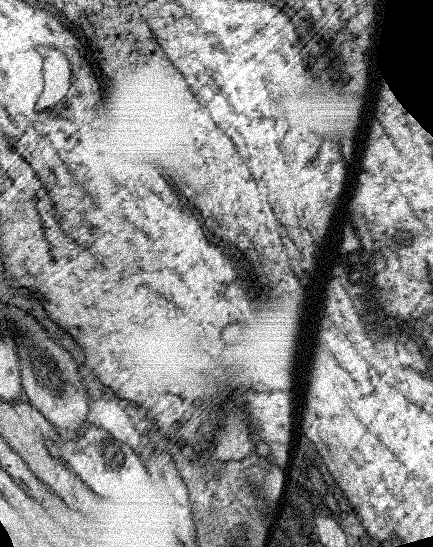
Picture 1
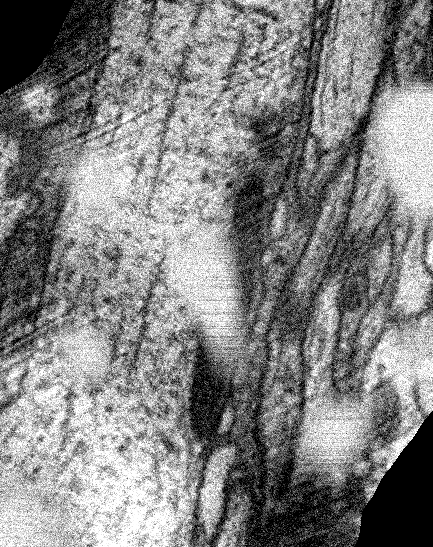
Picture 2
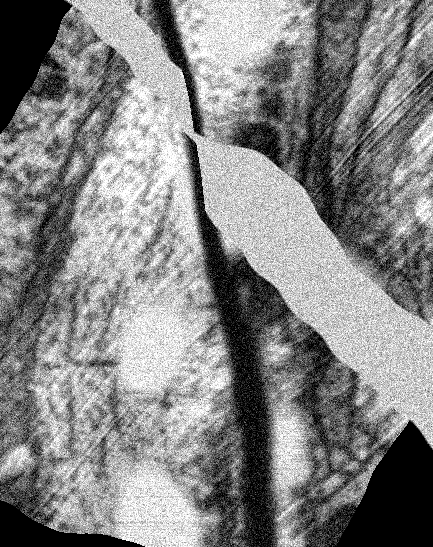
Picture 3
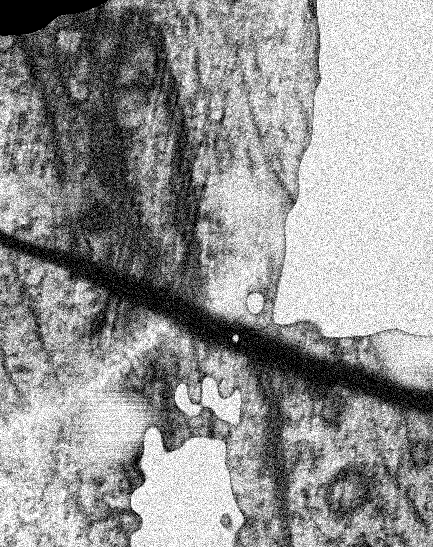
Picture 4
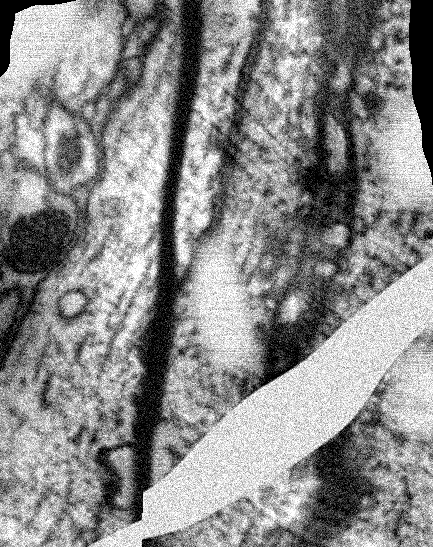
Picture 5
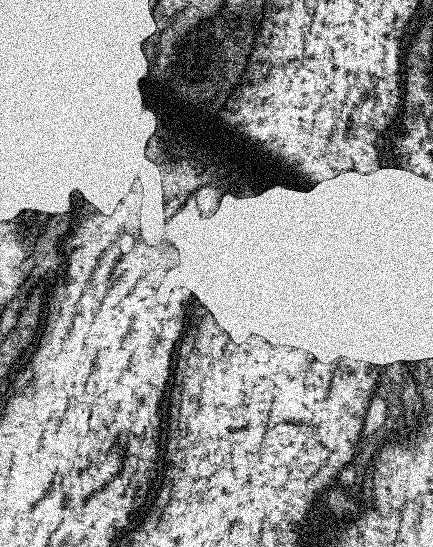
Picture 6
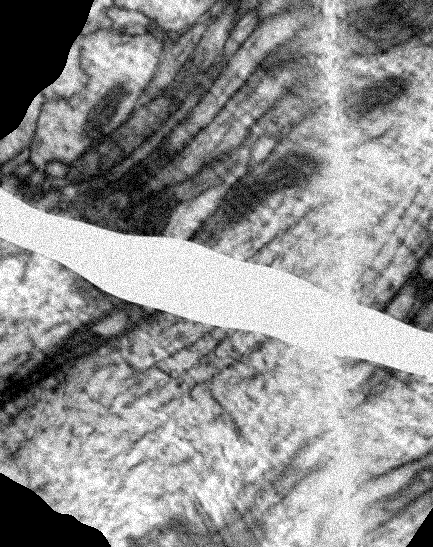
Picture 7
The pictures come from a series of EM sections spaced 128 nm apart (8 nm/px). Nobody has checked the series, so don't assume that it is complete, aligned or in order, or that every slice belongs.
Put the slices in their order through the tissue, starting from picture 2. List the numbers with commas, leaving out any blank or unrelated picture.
2, 7, 3, 6, 1, 5, 4

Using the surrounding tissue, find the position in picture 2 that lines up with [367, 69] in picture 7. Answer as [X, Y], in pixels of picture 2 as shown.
[286, 140]

